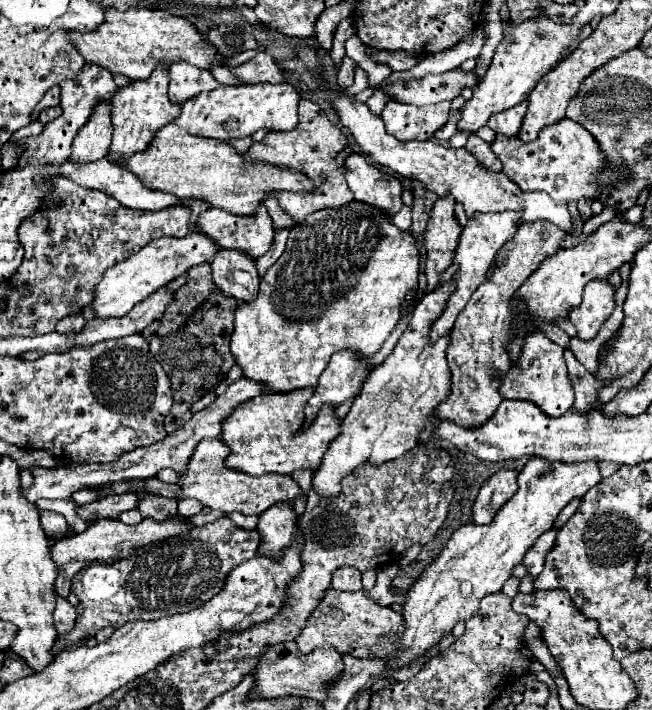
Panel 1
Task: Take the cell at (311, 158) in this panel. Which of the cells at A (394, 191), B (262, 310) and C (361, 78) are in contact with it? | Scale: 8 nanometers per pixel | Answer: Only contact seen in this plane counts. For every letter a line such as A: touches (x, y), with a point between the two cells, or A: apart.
A: touches (347, 182)
B: touches (322, 209)
C: apart

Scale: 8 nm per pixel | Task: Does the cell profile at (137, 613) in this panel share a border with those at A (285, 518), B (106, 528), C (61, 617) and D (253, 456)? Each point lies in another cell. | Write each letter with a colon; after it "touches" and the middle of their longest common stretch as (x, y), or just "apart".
A: touches (259, 539)
B: touches (127, 556)
C: touches (71, 628)
D: apart

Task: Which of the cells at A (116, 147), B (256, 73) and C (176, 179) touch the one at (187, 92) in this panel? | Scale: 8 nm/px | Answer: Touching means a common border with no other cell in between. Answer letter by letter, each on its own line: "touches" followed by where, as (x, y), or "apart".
A: touches (167, 88)
B: apart
C: apart

